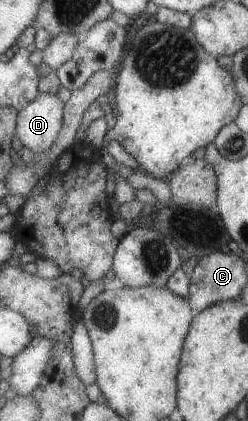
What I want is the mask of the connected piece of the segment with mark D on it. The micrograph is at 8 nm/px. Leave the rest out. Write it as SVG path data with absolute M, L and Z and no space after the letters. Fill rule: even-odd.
M43 94L18 111L17 137L23 149L43 153L57 140L61 130L63 103L56 95Z

